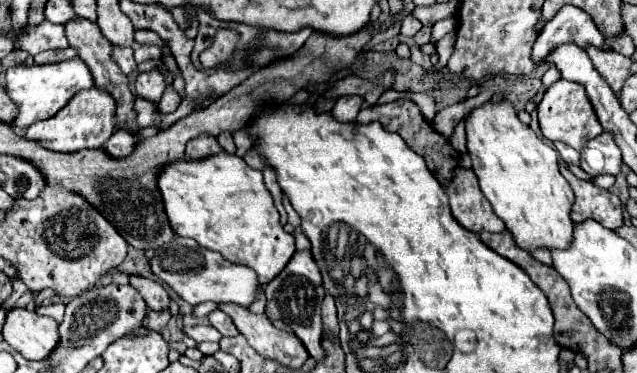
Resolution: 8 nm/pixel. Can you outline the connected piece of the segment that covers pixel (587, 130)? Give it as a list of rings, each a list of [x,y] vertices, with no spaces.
[[[558,80],[546,90],[542,102],[538,104],[538,122],[546,140],[564,142],[574,150],[582,150],[588,140],[602,134],[602,126],[592,110],[592,104],[588,102],[584,86],[568,80]]]

